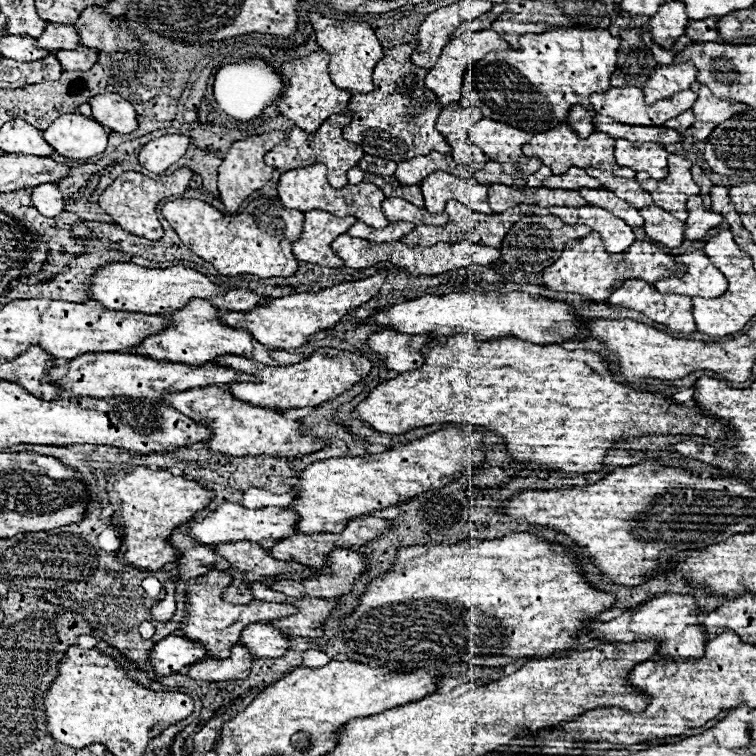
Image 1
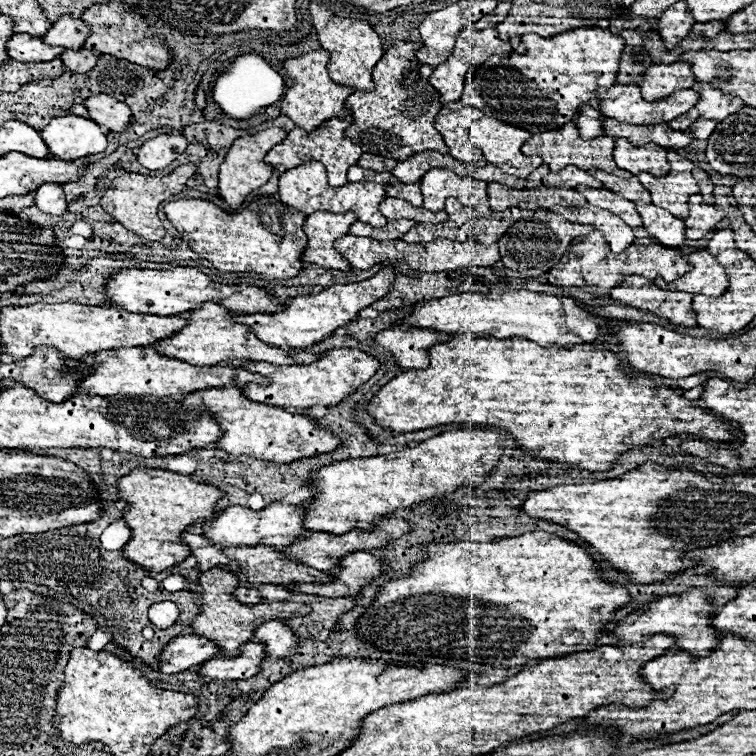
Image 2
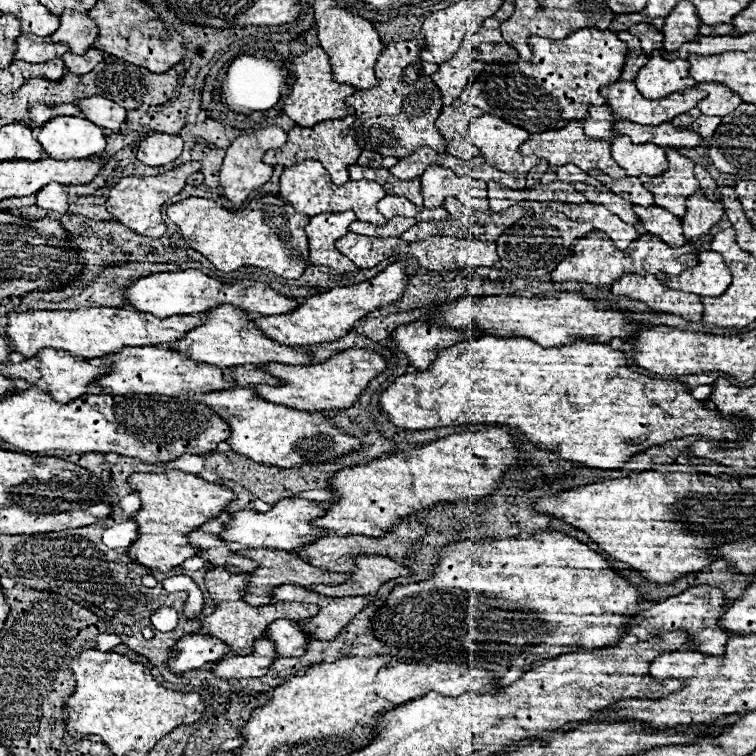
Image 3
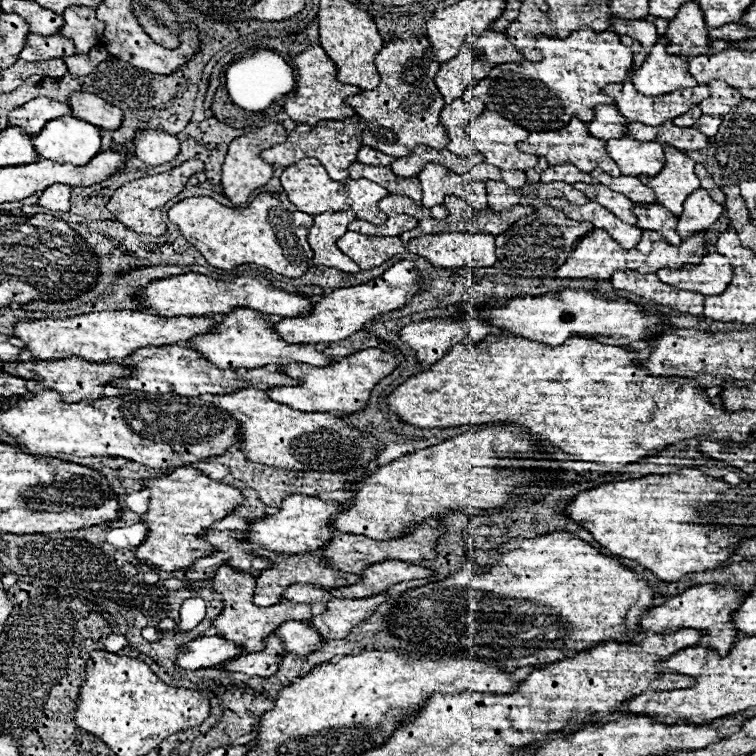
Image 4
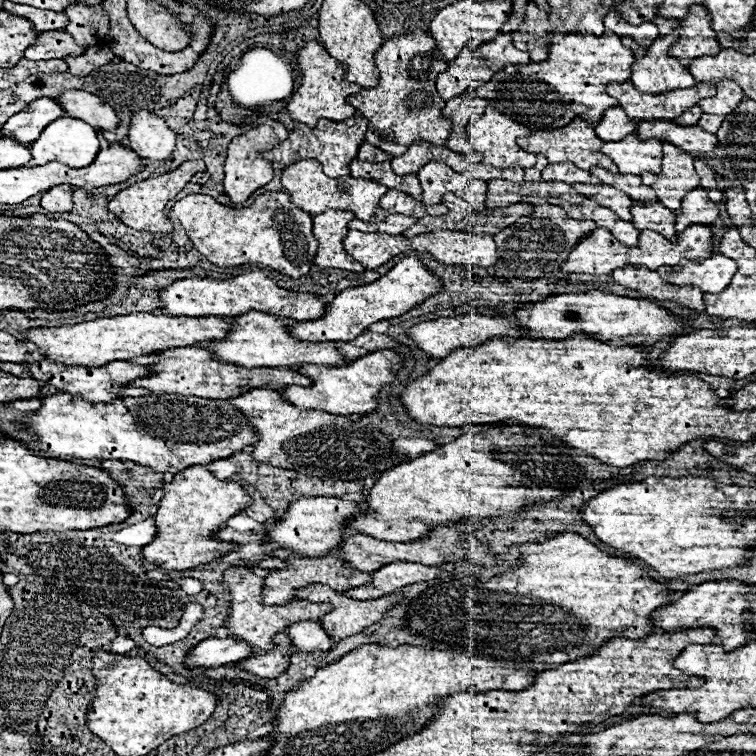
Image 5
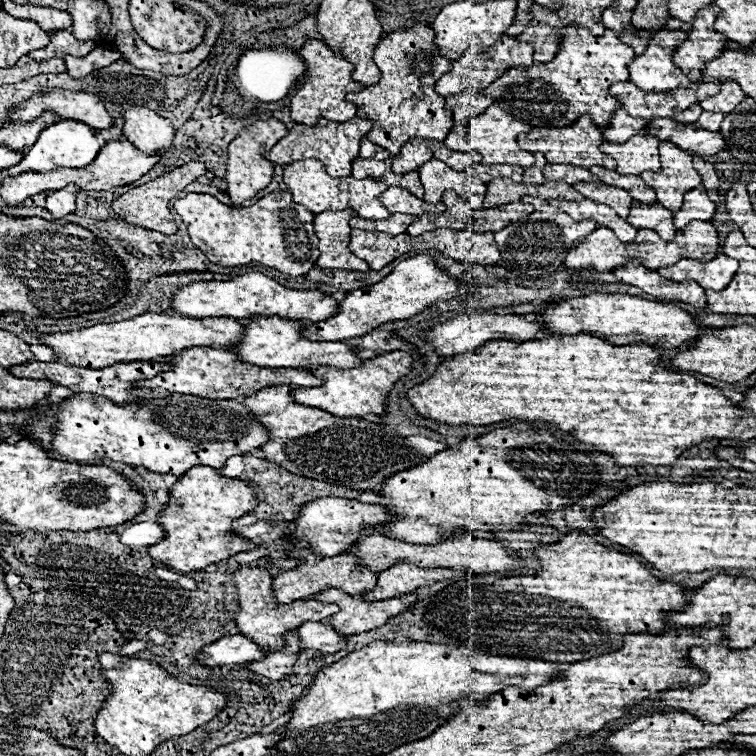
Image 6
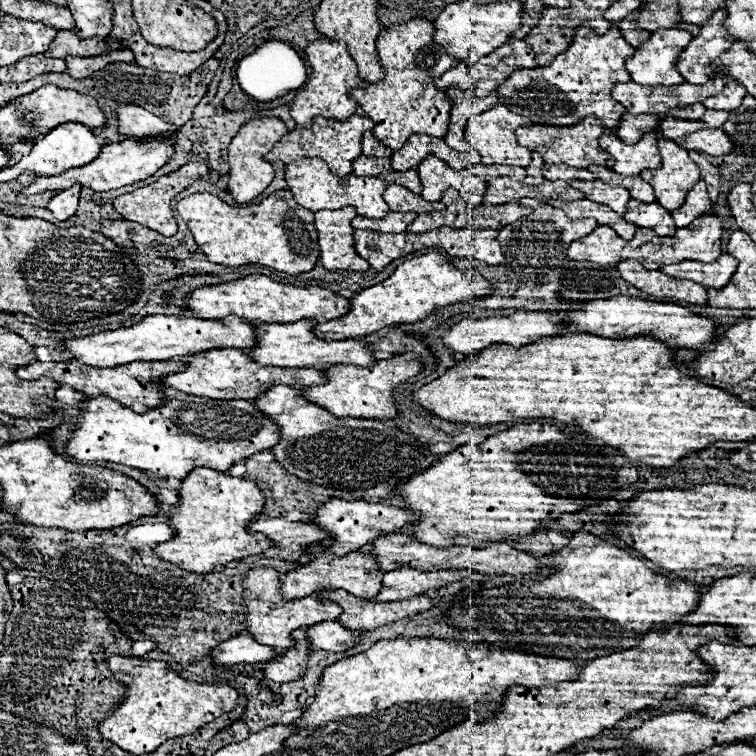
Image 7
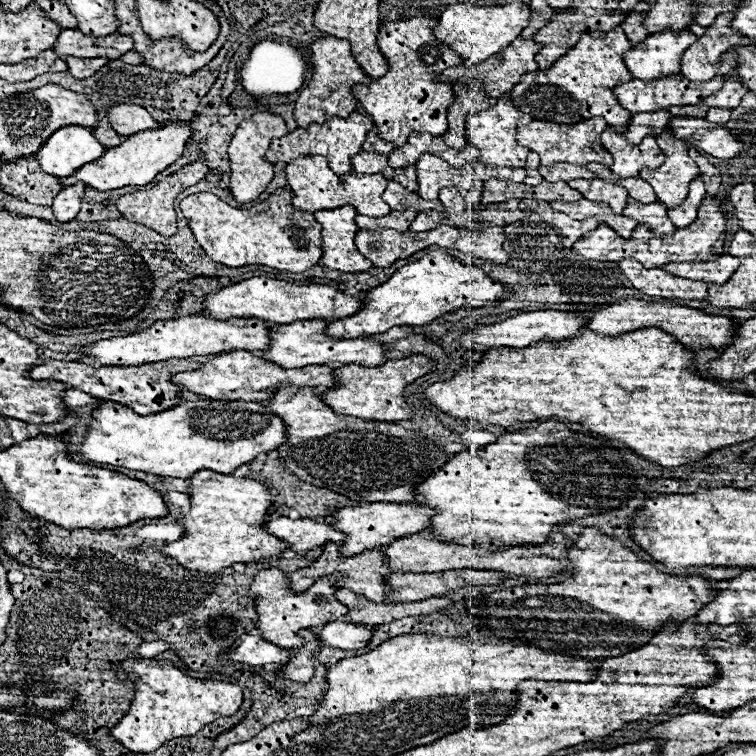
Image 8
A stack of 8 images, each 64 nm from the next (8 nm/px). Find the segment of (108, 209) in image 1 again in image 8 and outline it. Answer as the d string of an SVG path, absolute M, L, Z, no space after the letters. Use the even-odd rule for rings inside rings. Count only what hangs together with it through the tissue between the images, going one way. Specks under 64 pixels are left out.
M192 162L192 164L186 164L182 170L166 176L164 180L160 180L156 186L152 186L150 190L140 190L140 192L132 192L132 194L124 194L118 202L116 202L116 208L122 212L122 216L130 222L138 222L138 224L144 224L156 232L160 232L162 236L174 236L176 234L176 210L174 210L174 202L176 202L176 196L198 184L200 180L204 180L204 176L210 172L210 168L202 162Z

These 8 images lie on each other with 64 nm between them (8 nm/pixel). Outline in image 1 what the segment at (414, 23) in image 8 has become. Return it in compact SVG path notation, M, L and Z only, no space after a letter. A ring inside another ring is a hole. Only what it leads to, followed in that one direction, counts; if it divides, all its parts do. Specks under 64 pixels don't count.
M400 44L392 50L388 50L386 56L374 68L374 92L354 94L348 100L348 110L352 110L354 116L352 116L352 122L344 128L342 136L344 136L344 140L358 144L370 156L380 156L384 160L404 162L404 160L412 160L416 156L424 156L432 150L436 150L440 154L452 152L450 144L436 130L436 120L438 120L438 114L440 114L442 108L436 104L436 96L424 86L424 78L426 78L428 70L418 68L410 62L410 54L414 50L416 50L416 44Z

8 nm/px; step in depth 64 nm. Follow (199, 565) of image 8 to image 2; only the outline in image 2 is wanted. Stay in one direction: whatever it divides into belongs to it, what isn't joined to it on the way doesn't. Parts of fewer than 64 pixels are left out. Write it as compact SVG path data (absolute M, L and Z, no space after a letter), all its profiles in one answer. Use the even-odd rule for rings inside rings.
M134 468L130 474L118 478L118 498L128 504L124 520L132 532L130 540L122 548L124 558L146 570L162 572L190 556L190 548L182 544L180 534L198 518L212 516L222 492L210 484L194 482L190 476L170 470Z

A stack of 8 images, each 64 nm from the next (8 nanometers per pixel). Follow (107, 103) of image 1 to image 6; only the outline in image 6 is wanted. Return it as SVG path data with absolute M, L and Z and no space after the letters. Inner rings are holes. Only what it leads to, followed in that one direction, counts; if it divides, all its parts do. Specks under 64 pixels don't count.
M60 88L32 96L16 112L10 114L10 122L34 120L44 110L54 110L60 116L60 120L80 120L92 128L102 128L102 130L112 128L112 116L108 114L106 106L100 102L98 96Z

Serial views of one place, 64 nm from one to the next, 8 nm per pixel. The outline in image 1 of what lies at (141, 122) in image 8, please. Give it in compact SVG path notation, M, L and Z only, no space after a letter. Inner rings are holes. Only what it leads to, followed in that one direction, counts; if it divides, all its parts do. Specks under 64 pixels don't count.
M180 134L160 136L142 146L138 154L140 164L154 174L162 174L166 168L170 168L184 156L184 152L188 150L188 144L190 144L188 136L180 136Z

